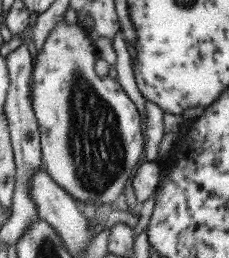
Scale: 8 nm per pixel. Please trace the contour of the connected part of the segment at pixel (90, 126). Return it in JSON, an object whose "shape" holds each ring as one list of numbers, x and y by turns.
{"shape":[[58,21,35,58,30,76,30,98,39,128,41,163,46,168,46,174,75,200,91,202,97,207,112,204,122,192,143,151,139,110,136,110,134,101,124,92,116,77,98,77,94,73,94,61,98,55,94,43,80,24]]}

